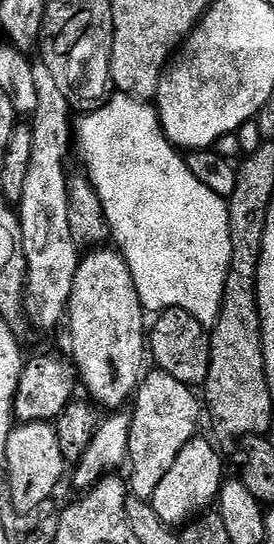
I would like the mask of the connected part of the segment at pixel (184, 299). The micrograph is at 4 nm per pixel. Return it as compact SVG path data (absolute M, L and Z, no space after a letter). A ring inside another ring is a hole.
M117 93L89 113L82 123L76 124L75 147L81 150L84 174L93 182L99 201L103 201L112 242L127 261L139 301L149 313L160 313L168 307L183 309L211 329L221 312L227 269L231 265L228 202L211 193L191 173L186 156L163 133L156 106Z

